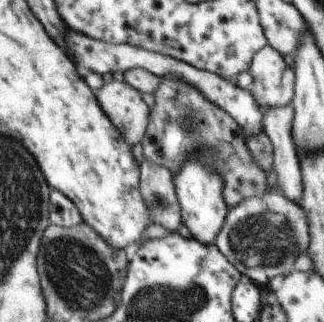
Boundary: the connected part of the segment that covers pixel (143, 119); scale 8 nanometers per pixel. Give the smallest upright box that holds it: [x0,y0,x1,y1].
[94,80,150,147]

